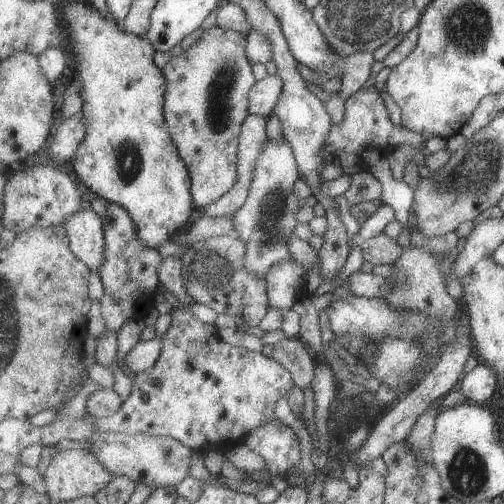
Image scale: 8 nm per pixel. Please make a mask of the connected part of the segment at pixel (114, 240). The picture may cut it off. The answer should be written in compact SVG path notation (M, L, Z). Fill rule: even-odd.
M108 202L104 212L105 254L100 273L105 285L101 298L101 314L109 331L117 331L129 318L145 320L155 308L156 288L160 284L158 268L164 256L157 249L148 249L139 242L134 218L119 203Z

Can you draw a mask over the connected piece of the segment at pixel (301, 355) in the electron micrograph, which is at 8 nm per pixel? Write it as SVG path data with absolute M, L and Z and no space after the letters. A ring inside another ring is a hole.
M287 337L274 345L274 358L286 366L301 390L312 388L316 377L313 358L309 356L301 338Z

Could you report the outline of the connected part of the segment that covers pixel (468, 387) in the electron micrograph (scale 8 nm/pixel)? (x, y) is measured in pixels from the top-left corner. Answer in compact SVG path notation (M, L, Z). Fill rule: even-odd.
M480 362L462 378L460 389L471 403L483 405L498 389L498 372L489 363Z

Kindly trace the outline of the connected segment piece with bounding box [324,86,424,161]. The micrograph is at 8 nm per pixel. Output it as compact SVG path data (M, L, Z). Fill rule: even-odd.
M363 87L353 97L345 99L344 118L340 124L334 124L326 136L326 144L324 151L329 154L330 160L338 161L343 153L353 153L361 158L363 150L370 148L381 149L387 154L391 154L393 150L400 144L420 146L421 140L418 134L407 130L405 127L398 127L391 122L389 110L385 106L383 94L380 90L373 87Z

